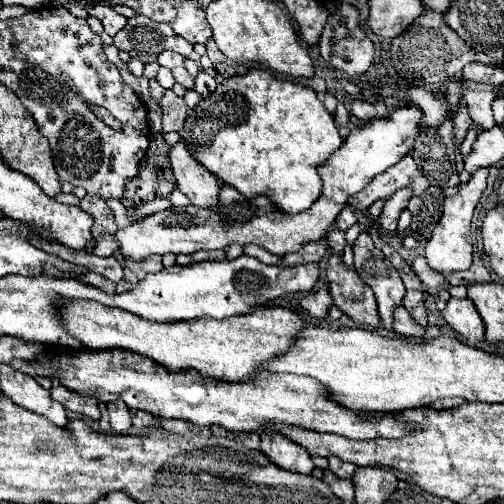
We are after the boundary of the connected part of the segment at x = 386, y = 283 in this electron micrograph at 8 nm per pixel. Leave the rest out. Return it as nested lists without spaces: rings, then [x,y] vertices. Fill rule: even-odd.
[[[360,232],[352,248],[354,270],[372,288],[378,302],[382,326],[386,330],[392,330],[392,312],[402,304],[404,298],[404,284],[400,280],[400,274],[396,274],[396,268],[386,262],[384,254],[374,246],[368,232]]]

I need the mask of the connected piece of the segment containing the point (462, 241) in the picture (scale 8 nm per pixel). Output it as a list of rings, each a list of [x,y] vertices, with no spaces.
[[[488,168],[476,170],[476,174],[472,174],[472,178],[466,184],[462,184],[454,196],[444,200],[444,214],[442,214],[438,226],[432,230],[432,238],[426,242],[426,248],[424,248],[424,256],[432,270],[448,276],[452,272],[468,270],[472,266],[472,244],[468,240],[470,220],[472,220],[474,208],[482,196],[482,192],[486,190],[486,178],[488,178]]]

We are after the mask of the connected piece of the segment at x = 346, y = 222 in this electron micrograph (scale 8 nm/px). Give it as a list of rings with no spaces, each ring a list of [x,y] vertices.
[[[344,206],[344,210],[340,212],[340,216],[338,216],[338,220],[336,220],[336,226],[338,226],[340,230],[346,230],[346,228],[352,226],[352,224],[356,224],[356,214],[354,214],[354,210],[350,210],[350,206]]]

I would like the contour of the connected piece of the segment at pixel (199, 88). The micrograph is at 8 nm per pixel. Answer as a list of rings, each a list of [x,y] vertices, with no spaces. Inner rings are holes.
[[[200,72],[198,78],[196,78],[196,84],[194,84],[194,90],[196,90],[200,96],[210,96],[210,94],[216,90],[216,86],[218,86],[218,84],[216,84],[216,80],[214,80],[212,76]]]

